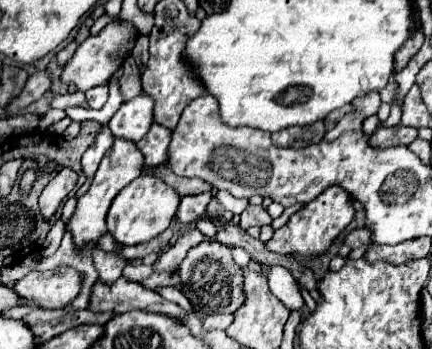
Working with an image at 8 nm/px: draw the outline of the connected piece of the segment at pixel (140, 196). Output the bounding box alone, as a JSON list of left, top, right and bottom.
[106,174,180,246]

